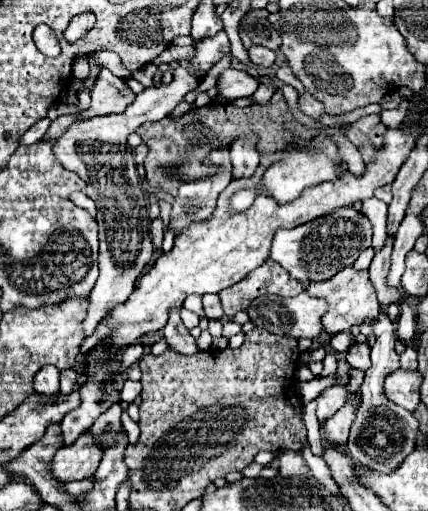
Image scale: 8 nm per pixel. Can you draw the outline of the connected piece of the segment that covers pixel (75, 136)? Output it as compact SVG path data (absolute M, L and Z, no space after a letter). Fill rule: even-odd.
M220 31L212 39L202 39L200 43L194 43L196 55L192 57L192 65L198 69L196 73L190 73L186 69L176 69L174 79L168 85L150 87L144 89L140 95L136 95L134 103L120 115L106 115L106 117L90 117L90 119L78 119L74 121L62 137L56 139L52 153L62 163L62 167L78 173L86 181L86 195L96 203L98 215L96 223L100 229L100 277L88 297L88 313L84 319L84 335L92 335L96 327L102 323L102 319L120 303L132 295L136 287L136 279L148 265L152 257L152 241L148 235L150 219L148 219L148 195L140 185L140 177L134 165L134 155L130 153L130 147L126 145L126 137L134 133L142 123L148 121L160 121L172 109L184 99L184 95L198 87L200 73L208 73L208 69L218 63L228 51L230 41L226 31Z

